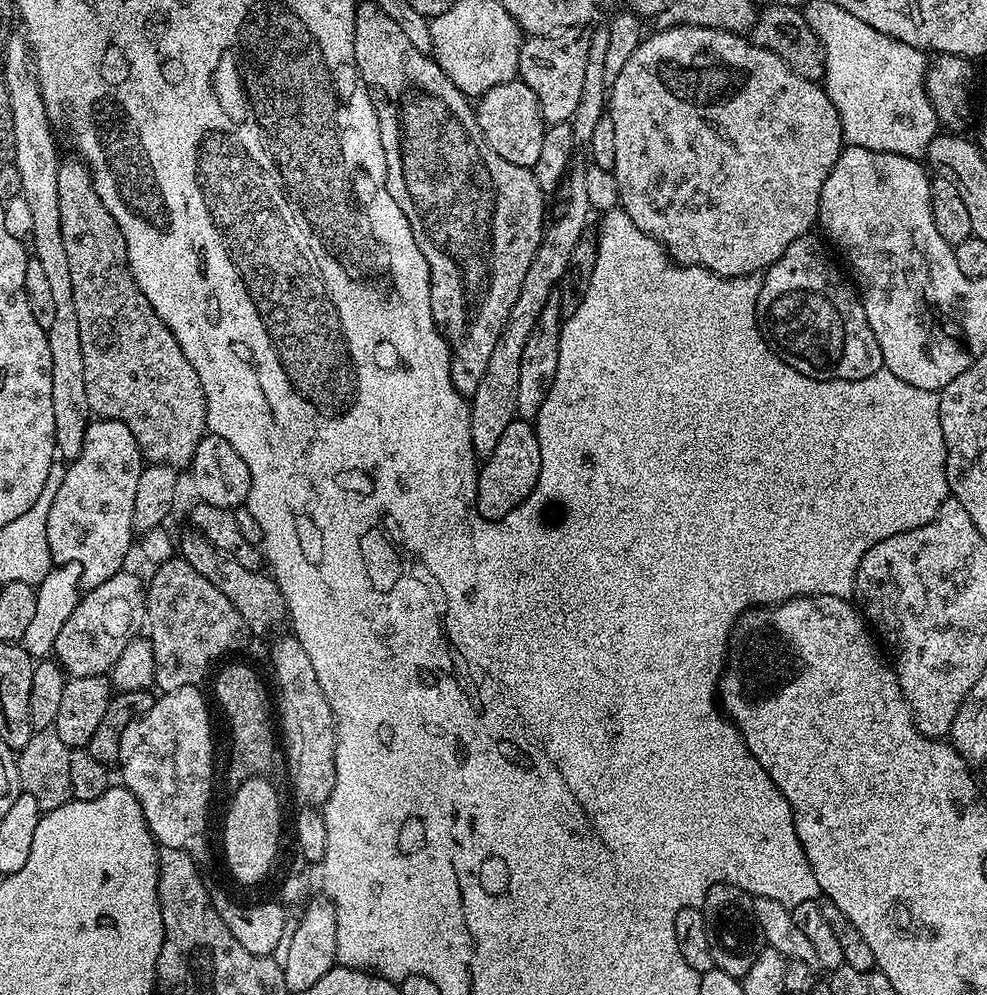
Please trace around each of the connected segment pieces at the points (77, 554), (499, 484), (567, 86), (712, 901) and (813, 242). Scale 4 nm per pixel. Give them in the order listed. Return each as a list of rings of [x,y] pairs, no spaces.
[[[99,418],[89,423],[81,452],[65,467],[62,486],[58,486],[58,494],[54,494],[54,503],[50,505],[50,518],[46,518],[46,542],[50,542],[52,563],[56,566],[79,564],[81,589],[102,586],[102,582],[114,578],[114,574],[125,567],[124,559],[128,551],[134,548],[134,497],[138,490],[138,478],[145,466],[146,461],[140,454],[138,442],[126,425],[117,420]]]
[[[512,420],[510,426],[502,434],[498,446],[494,446],[494,454],[483,461],[480,477],[474,488],[474,503],[479,515],[485,520],[501,520],[510,515],[515,508],[521,507],[528,495],[536,489],[542,466],[540,443],[536,437],[536,429],[527,420]]]
[[[587,27],[566,28],[551,33],[553,36],[532,36],[520,45],[518,58],[519,79],[534,90],[544,115],[545,125],[567,124],[582,95],[582,81],[586,75],[586,58],[590,54],[591,31]]]
[[[738,884],[710,886],[702,901],[702,911],[712,938],[712,963],[726,970],[726,974],[743,978],[746,970],[754,966],[754,956],[762,947],[760,929],[756,926],[756,906],[753,897],[741,890]]]
[[[809,234],[790,242],[790,246],[786,246],[786,254],[782,254],[782,258],[763,273],[756,294],[756,327],[763,334],[765,345],[783,363],[794,366],[796,372],[815,380],[870,378],[870,374],[884,368],[882,346],[878,346],[878,338],[874,338],[874,330],[870,330],[870,322],[866,322],[864,301],[849,277],[844,277],[832,265],[831,258],[824,253],[825,241],[821,240],[816,234]]]

